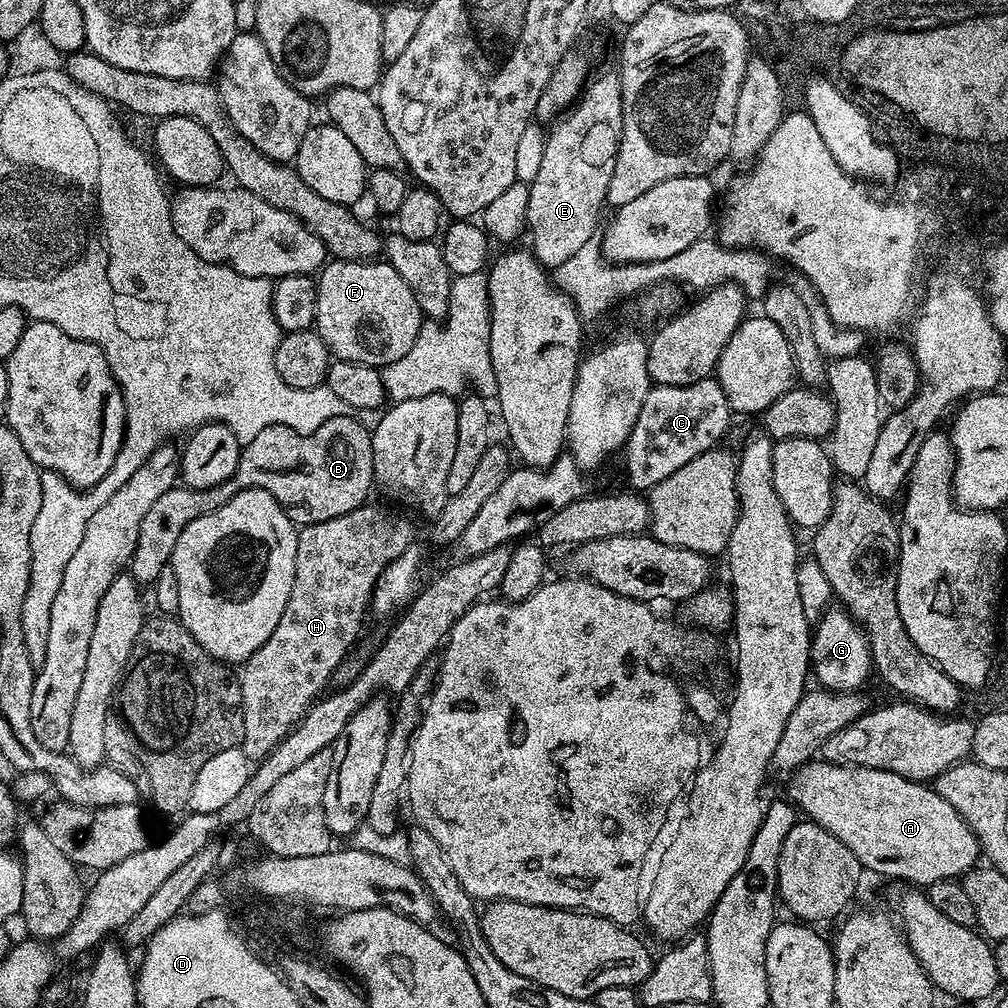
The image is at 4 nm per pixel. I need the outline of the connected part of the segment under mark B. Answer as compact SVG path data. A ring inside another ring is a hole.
M355 415L335 416L330 422L322 422L314 434L298 434L292 428L279 424L278 426L266 426L266 430L260 431L248 444L243 445L238 458L238 466L234 474L226 482L209 488L186 488L177 486L166 490L154 506L142 518L142 530L138 530L138 546L132 555L130 575L137 584L151 586L162 574L162 570L169 567L174 554L174 542L182 535L182 530L194 522L194 518L202 518L202 514L210 514L218 510L218 506L226 506L234 494L238 494L244 488L257 488L266 490L270 498L274 498L284 507L293 524L303 526L326 522L330 518L338 518L342 514L350 514L350 510L364 507L369 499L368 491L374 488L372 474L372 434L369 425L364 425Z

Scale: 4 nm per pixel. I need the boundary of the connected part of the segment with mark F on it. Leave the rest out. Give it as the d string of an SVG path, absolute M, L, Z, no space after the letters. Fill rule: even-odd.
M329 259L318 273L316 280L316 322L315 332L326 342L329 353L337 360L349 360L365 364L371 368L383 369L385 364L393 364L414 346L422 323L422 313L402 275L387 262L376 260Z

